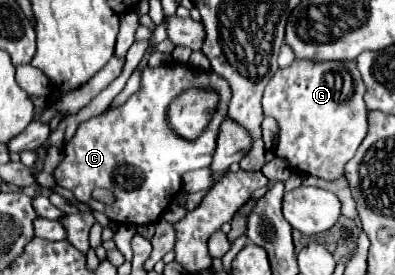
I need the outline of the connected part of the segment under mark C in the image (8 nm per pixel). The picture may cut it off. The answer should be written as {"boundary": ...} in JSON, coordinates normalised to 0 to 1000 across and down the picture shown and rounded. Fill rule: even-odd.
{"boundary":[[[443,225],[403,247],[372,240],[362,255],[357,327],[311,385],[266,400],[261,415],[200,451],[190,495],[159,538],[159,582],[139,618],[139,655],[149,676],[180,691],[190,727],[225,735],[291,815],[387,815],[458,691],[463,633],[534,596],[549,473],[575,422],[580,356],[580,305],[544,262],[494,262],[494,247]],[[509,305],[539,305],[534,320],[554,342],[554,385],[549,407],[539,407],[539,436],[529,436],[529,465],[509,480],[504,509],[468,509],[428,465],[423,400],[468,320],[499,320]],[[241,684],[286,698],[291,735],[261,742],[235,727],[225,705]]]}

